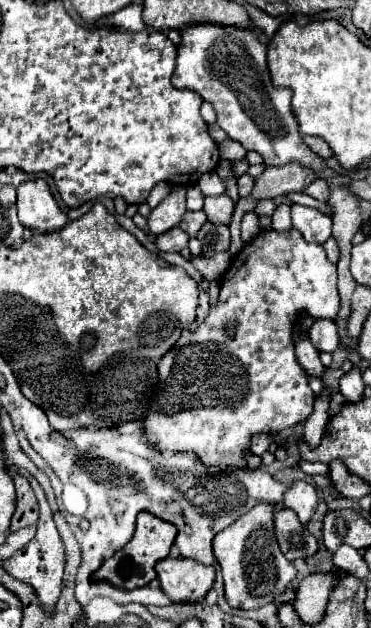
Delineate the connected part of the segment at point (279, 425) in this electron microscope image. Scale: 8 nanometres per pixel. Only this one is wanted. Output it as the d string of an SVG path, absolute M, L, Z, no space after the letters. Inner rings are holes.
M273 229L269 231L263 231L259 233L251 243L247 243L231 261L231 267L229 271L225 273L225 279L221 281L221 287L219 287L219 301L217 301L217 307L209 311L209 317L193 331L183 331L179 341L175 343L175 347L159 361L159 387L155 391L155 397L149 405L149 413L143 421L143 429L145 429L145 435L147 437L157 437L155 441L155 447L161 449L161 451L179 451L179 453L195 453L205 465L233 465L233 467L245 467L245 461L243 461L243 451L249 449L249 439L251 435L255 433L279 433L287 427L293 427L297 423L303 423L311 411L313 411L313 391L311 387L307 385L307 373L305 369L297 363L295 359L295 341L292 337L292 331L295 326L295 319L299 315L301 309L305 309L313 319L335 319L337 313L339 313L339 293L337 293L337 271L335 271L335 265L327 259L323 247L319 243L307 243L299 231L291 229L291 231L285 231L285 233L277 233Z

